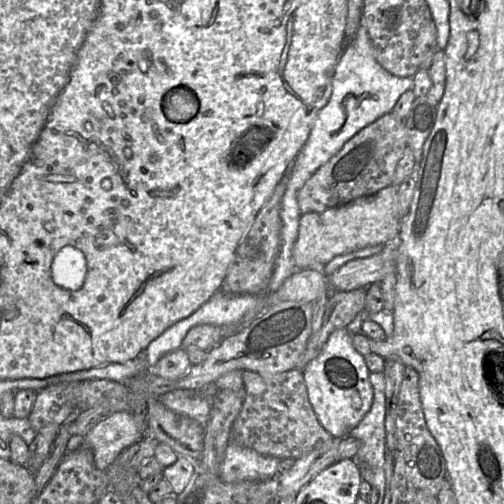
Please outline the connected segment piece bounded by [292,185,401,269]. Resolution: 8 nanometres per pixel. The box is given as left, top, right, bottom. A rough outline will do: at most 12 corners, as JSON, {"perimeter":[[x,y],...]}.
{"perimeter":[[395,185],[304,213],[297,269],[395,242]]}

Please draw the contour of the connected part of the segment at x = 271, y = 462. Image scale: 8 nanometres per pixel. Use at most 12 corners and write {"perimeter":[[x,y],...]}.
{"perimeter":[[230,440],[219,470],[228,483],[267,480],[281,459]]}

